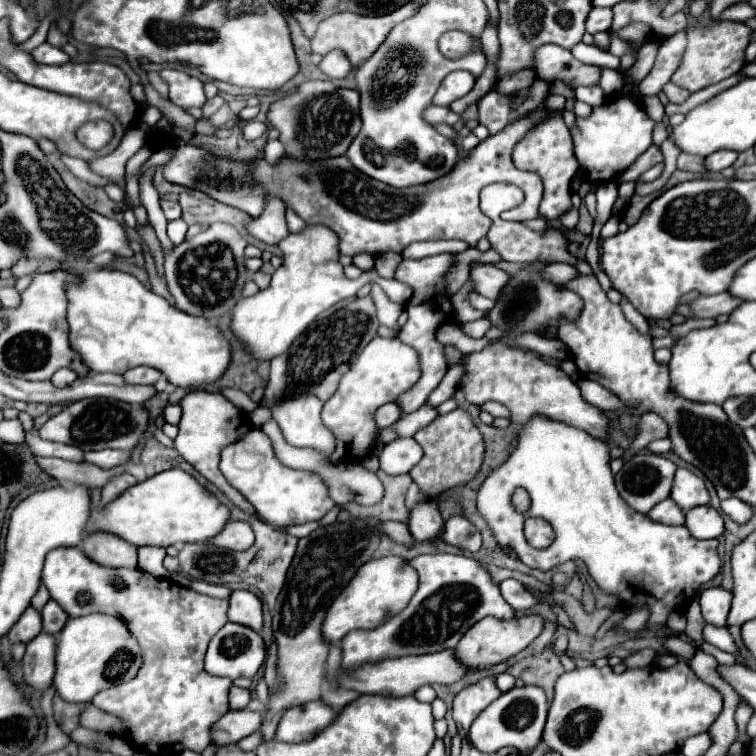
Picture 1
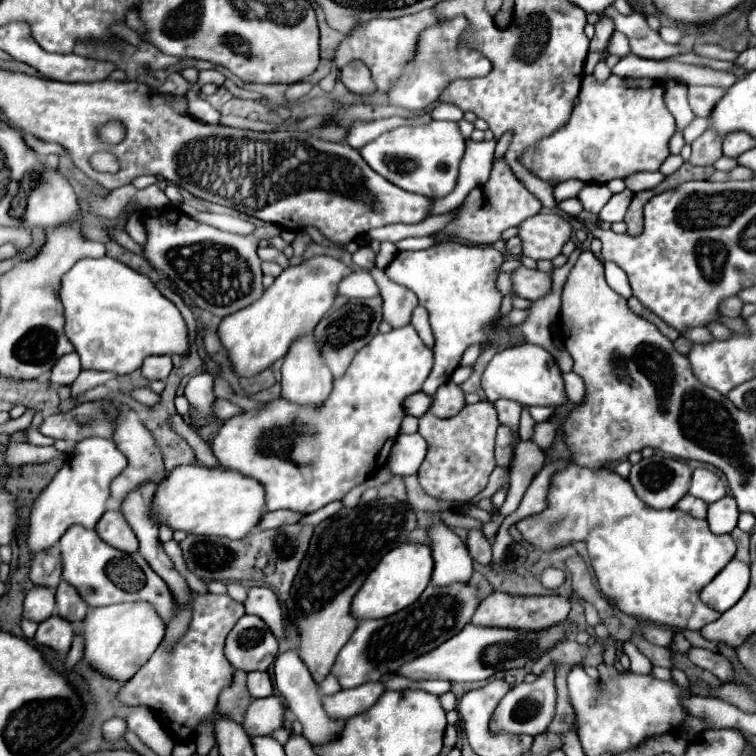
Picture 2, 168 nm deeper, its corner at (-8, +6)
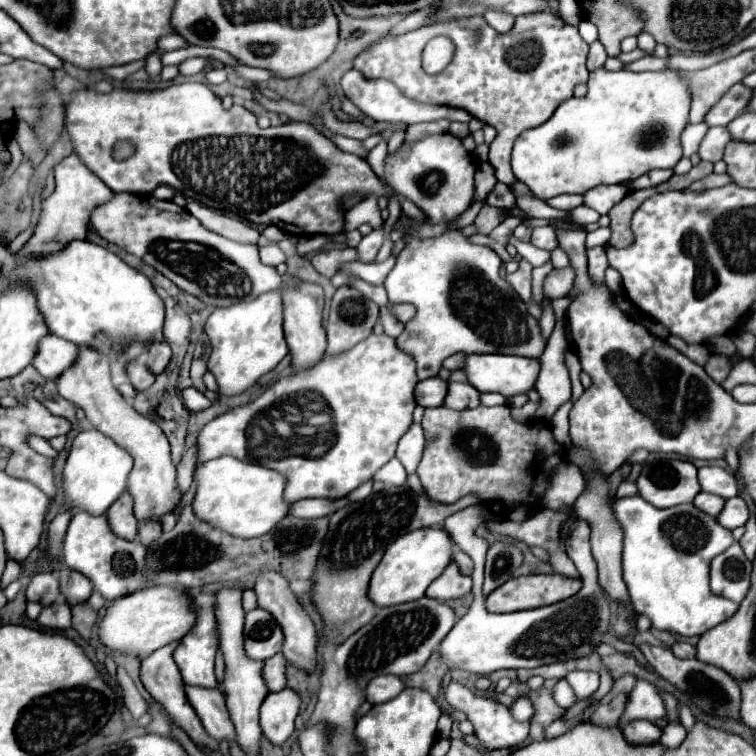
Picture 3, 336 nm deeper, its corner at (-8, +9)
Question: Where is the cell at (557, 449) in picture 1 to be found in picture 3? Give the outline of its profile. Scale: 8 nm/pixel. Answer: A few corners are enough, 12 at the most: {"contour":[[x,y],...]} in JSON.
{"contour":[[614,500],[632,606],[700,636],[738,604],[708,586],[732,532],[694,504]]}

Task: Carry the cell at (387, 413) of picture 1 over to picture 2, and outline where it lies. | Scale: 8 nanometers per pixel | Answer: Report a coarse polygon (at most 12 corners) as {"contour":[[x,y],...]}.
{"contour":[[422,391],[404,399],[404,413],[422,417],[432,399]]}

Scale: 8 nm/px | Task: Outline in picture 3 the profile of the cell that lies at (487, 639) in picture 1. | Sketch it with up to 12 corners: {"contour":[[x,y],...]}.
{"contour":[[510,578],[486,598],[488,612],[540,608],[570,598],[580,578]]}

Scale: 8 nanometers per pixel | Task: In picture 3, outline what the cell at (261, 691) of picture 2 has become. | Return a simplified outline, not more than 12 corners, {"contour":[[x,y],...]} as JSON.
{"contour":[[286,658],[266,660],[264,678],[270,692],[286,686]]}

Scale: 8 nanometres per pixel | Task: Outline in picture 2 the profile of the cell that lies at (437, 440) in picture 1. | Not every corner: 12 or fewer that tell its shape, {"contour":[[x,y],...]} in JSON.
{"contour":[[490,401],[422,415],[422,489],[470,503],[496,467]]}

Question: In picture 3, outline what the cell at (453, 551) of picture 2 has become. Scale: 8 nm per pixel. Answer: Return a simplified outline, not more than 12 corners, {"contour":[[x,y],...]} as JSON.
{"contour":[[456,564],[430,584],[426,596],[446,602],[472,590]]}

